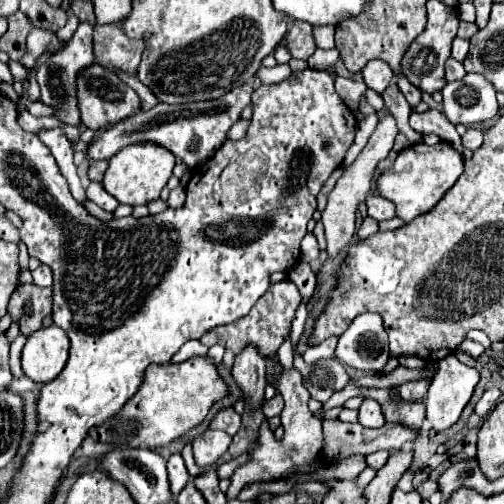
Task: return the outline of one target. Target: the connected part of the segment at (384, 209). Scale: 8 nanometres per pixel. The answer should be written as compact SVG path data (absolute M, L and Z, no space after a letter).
M370 194L370 196L366 198L366 206L368 206L368 214L370 214L376 222L390 220L390 218L396 216L394 204L390 204L390 200L386 200L386 198L382 198L382 196Z

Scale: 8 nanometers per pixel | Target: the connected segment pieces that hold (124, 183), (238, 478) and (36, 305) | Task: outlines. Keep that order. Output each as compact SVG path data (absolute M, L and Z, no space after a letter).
M136 144L130 148L122 148L118 156L110 158L110 166L104 174L102 186L120 204L130 204L130 206L148 204L160 198L160 190L170 180L174 166L176 166L176 156L172 152L166 152L166 148L162 148L160 144Z
M280 366L280 374L274 378L276 380L276 388L278 392L282 394L286 406L280 414L282 418L282 426L284 426L284 438L282 440L276 440L274 433L269 428L268 419L265 418L262 422L258 441L258 450L254 450L250 454L250 462L240 466L232 478L230 478L230 488L226 492L226 500L234 500L238 498L240 490L250 484L250 482L264 482L264 480L278 480L278 478L286 478L290 472L296 472L296 470L302 470L302 472L308 472L308 464L312 460L322 460L322 422L308 410L308 400L310 400L310 394L306 392L306 386L304 386L304 378L302 374L292 366L292 368L284 368Z
M20 284L8 304L8 314L12 316L12 322L16 322L20 326L20 332L24 336L30 336L38 328L42 328L42 320L50 312L52 312L52 288L40 288L36 284Z

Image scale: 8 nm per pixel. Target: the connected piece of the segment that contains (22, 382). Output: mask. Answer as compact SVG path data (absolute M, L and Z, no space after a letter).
M20 376L16 382L12 382L12 384L8 386L8 390L12 390L12 392L18 392L20 396L22 396L24 392L38 392L38 394L40 394L40 390L38 390L38 384L36 384L36 382L32 382L28 376Z

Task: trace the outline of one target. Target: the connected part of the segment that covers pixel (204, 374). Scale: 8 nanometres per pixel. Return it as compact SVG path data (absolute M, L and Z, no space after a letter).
M208 356L190 358L182 364L150 364L138 392L122 406L122 410L104 424L88 432L96 442L112 444L114 448L160 448L200 424L210 406L226 396L228 388L220 380L216 366Z

